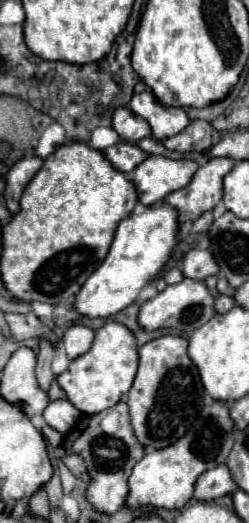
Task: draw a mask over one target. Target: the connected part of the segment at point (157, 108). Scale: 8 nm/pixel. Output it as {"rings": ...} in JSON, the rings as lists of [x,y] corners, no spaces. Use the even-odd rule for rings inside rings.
{"rings":[[[152,91],[136,93],[128,105],[136,115],[146,119],[152,127],[152,135],[158,141],[164,141],[176,133],[180,133],[188,123],[190,117],[180,107],[168,107],[160,103]]]}

